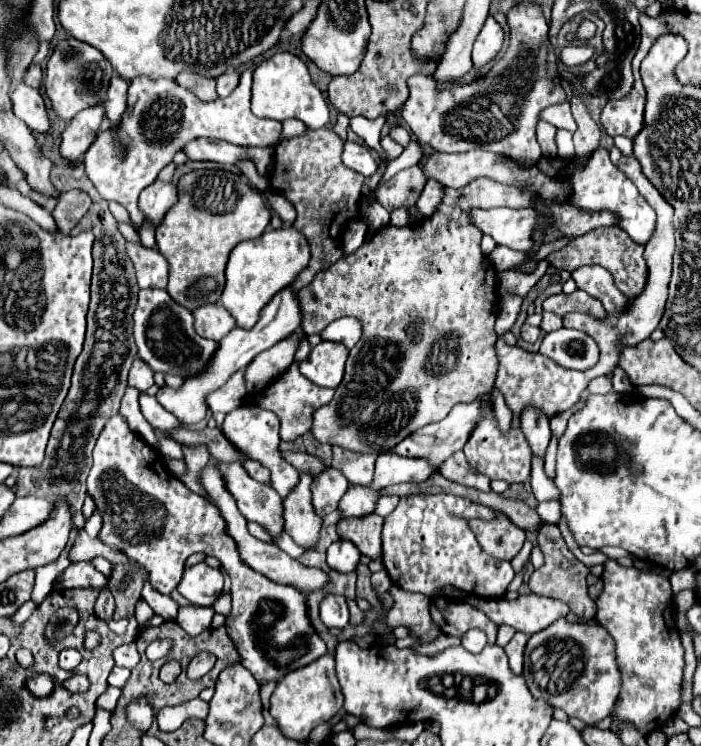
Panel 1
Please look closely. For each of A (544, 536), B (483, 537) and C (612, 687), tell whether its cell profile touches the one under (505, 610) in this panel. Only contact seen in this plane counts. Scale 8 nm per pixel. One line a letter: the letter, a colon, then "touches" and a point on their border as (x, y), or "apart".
A: touches (554, 598)
B: apart
C: touches (547, 626)

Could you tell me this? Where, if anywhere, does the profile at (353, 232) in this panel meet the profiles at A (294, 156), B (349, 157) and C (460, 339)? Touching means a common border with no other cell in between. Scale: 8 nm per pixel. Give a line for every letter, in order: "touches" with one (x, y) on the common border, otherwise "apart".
A: touches (343, 232)
B: apart
C: touches (356, 249)

